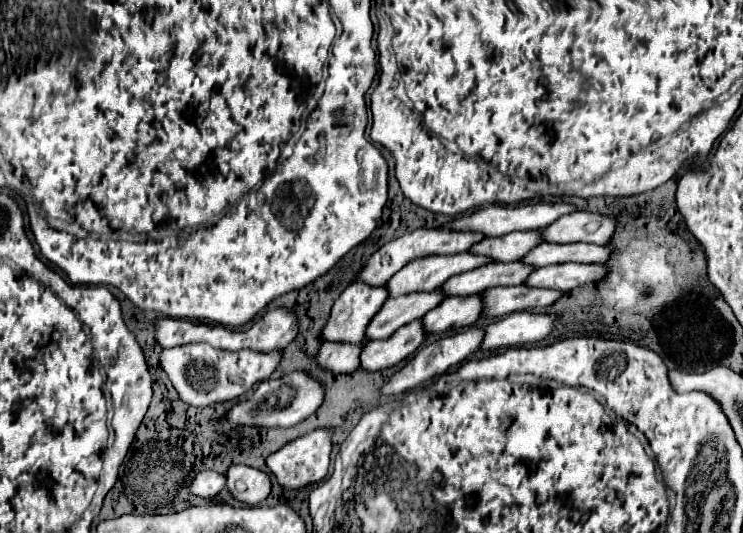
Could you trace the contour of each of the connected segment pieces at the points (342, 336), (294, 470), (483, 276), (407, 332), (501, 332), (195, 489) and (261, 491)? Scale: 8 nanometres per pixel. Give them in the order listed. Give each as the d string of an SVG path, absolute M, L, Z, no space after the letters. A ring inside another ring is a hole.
M351 283L331 307L331 315L321 331L323 341L363 341L365 327L387 301L383 287Z
M315 429L303 437L287 443L283 449L271 453L267 457L267 467L283 489L301 489L305 485L319 483L325 479L325 475L329 471L329 453L331 453L331 431Z
M521 261L513 263L491 263L479 269L471 269L467 273L459 273L449 277L441 289L447 289L447 297L469 297L487 287L505 287L505 285L521 285L533 267L523 265Z
M411 321L393 333L393 337L385 341L365 341L363 357L359 357L359 369L363 371L379 371L397 365L407 359L421 343L425 341L425 333L421 321Z
M511 313L507 319L493 321L485 325L485 335L477 351L495 351L513 345L531 345L541 341L553 331L553 315L535 315L535 313Z
M201 471L189 483L189 491L203 499L213 499L225 487L225 477L217 471Z
M231 465L227 471L227 489L229 493L247 505L257 505L271 491L271 481L263 471L257 471L247 465Z

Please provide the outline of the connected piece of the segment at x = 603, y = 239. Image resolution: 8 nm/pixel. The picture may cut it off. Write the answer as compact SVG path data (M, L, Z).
M569 213L547 229L537 229L545 243L591 243L605 245L615 231L615 221L595 213Z

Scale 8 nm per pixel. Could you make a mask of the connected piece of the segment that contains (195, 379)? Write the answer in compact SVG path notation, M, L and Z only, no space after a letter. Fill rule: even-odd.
M189 343L189 345L165 349L161 353L161 367L185 403L193 407L205 407L223 401L235 401L253 385L265 381L275 371L279 359L281 353L263 355L249 349L231 353L231 351L215 349L207 343Z

